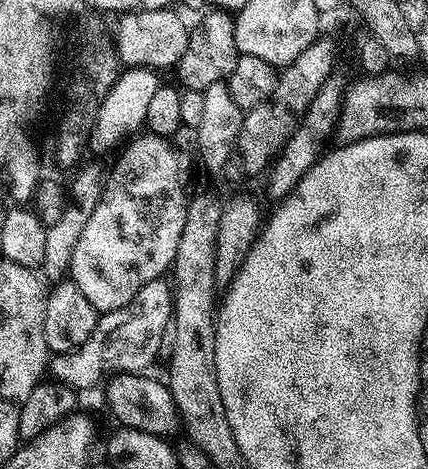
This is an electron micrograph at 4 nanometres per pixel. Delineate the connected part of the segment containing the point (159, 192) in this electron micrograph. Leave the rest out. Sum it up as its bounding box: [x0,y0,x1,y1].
[70,132,188,314]

